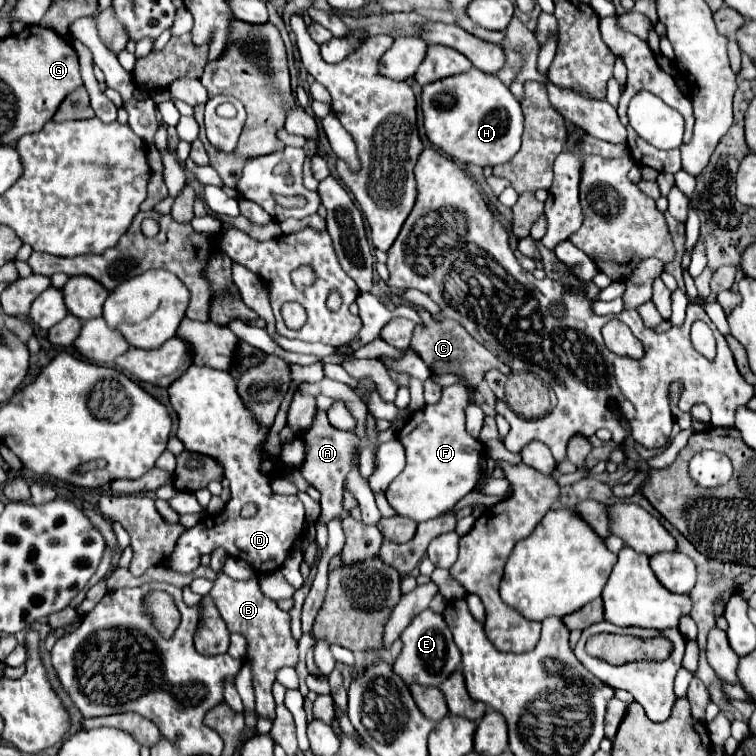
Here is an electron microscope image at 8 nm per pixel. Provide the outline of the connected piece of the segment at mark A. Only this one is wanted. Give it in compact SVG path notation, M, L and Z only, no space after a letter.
M317 410L313 426L303 438L307 440L307 458L299 470L303 472L305 480L321 492L321 522L329 524L335 518L345 520L351 514L343 508L343 482L349 470L353 468L353 454L361 448L359 438L355 436L355 432L333 428L323 410Z

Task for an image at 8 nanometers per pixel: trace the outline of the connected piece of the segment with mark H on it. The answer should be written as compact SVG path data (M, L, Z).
M477 68L423 86L421 108L427 138L447 156L477 166L497 166L515 156L521 146L523 112L511 90L495 76Z

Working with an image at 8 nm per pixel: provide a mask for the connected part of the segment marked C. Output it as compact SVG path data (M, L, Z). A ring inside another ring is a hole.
M417 310L419 316L423 318L425 326L417 326L413 330L413 340L411 340L411 346L417 350L417 354L423 358L423 362L431 368L433 374L459 374L463 378L469 380L469 384L475 388L487 370L491 368L499 368L502 373L509 374L511 369L506 364L501 364L497 360L495 354L491 354L487 348L483 348L479 342L475 342L475 338L471 338L467 334L467 330L463 330L463 326L459 322L453 322L453 320L443 320L443 322L437 322L433 320L433 316L427 312L427 310Z

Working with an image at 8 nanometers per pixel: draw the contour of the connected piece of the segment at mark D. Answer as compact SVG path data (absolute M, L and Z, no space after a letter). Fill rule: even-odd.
M191 366L179 380L169 386L171 406L179 416L177 436L189 452L217 458L223 476L231 482L231 500L221 514L203 518L195 528L183 532L175 552L167 558L167 566L177 572L193 572L203 554L215 548L225 548L233 558L245 560L255 572L267 574L285 562L295 542L303 536L305 510L297 496L281 496L271 490L271 478L279 472L261 472L261 446L269 428L261 426L255 416L243 406L237 394L237 382L229 372L207 366ZM245 504L257 504L253 518L243 518L239 512ZM259 508L263 510L259 514Z

